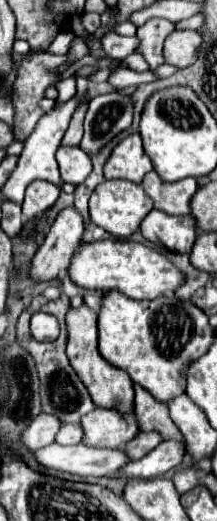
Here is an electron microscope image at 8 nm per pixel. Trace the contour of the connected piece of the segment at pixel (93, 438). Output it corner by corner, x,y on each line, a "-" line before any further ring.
93,409
81,419
83,445
97,449
119,449
139,433
139,425
133,413
121,415
113,409

